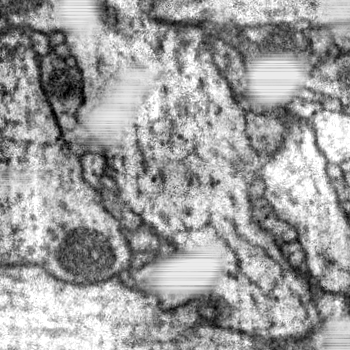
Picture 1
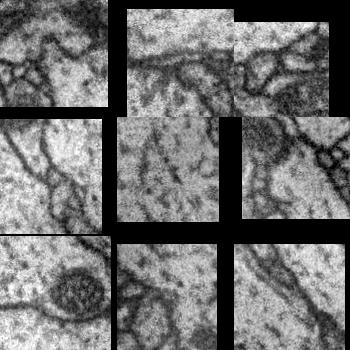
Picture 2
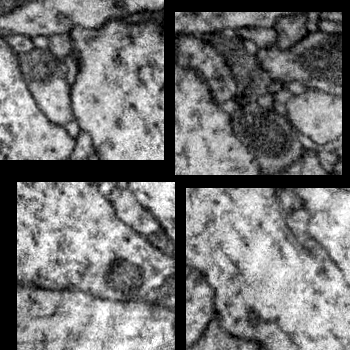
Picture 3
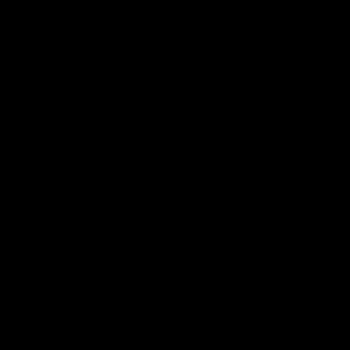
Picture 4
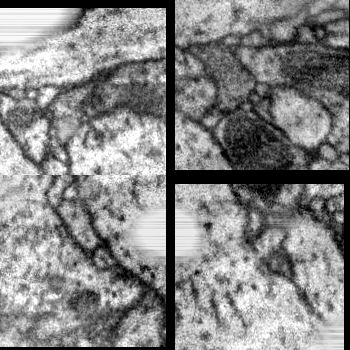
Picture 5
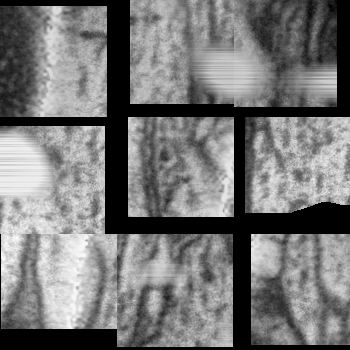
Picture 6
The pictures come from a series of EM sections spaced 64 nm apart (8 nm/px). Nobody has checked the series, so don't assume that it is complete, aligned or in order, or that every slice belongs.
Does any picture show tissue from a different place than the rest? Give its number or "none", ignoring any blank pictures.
6

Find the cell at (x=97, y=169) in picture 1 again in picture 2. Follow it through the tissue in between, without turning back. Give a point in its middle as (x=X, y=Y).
(x=61, y=193)

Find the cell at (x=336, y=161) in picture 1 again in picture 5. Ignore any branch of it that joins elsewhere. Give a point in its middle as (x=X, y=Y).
(x=306, y=124)

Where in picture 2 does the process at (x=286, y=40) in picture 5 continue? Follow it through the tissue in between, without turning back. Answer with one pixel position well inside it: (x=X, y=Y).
(x=260, y=70)

